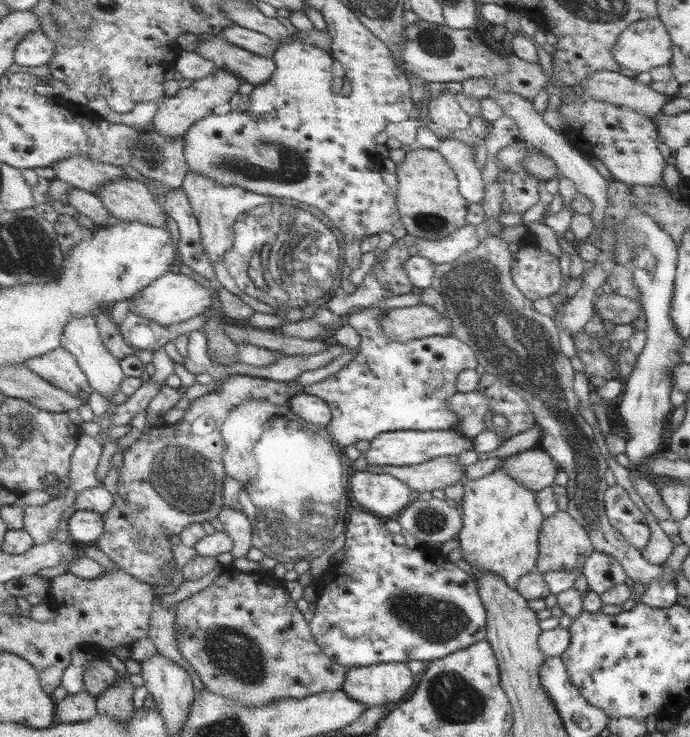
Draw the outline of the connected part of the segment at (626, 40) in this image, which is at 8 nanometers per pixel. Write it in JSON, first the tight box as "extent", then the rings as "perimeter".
{"extent":[614,16,672,74],"perimeter":[[[658,16],[632,23],[614,46],[614,59],[634,74],[668,65],[672,58],[671,35]]]}

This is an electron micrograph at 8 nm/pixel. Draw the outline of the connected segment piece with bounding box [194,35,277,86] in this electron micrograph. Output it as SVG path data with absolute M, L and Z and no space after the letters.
M214 35L208 41L198 39L198 48L194 50L202 58L212 61L216 69L234 73L241 80L258 85L266 82L276 70L273 57L263 57L238 45L234 46L221 35Z

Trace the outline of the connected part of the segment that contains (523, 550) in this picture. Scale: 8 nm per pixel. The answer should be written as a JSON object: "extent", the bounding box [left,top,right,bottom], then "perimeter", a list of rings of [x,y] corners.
{"extent":[458,467,545,589],"perimeter":[[[501,467],[478,480],[464,480],[464,488],[460,506],[463,527],[458,534],[463,560],[485,572],[493,572],[501,576],[510,588],[516,589],[519,580],[524,575],[534,572],[538,563],[539,534],[545,518],[538,509],[535,493],[520,486]]]}

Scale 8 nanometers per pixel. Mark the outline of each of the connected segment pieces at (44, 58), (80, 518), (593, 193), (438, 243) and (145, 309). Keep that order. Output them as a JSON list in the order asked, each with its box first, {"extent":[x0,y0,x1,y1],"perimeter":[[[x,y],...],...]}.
[{"extent":[15,30,54,66],"perimeter":[[[43,30],[32,31],[18,45],[15,62],[22,66],[42,66],[51,62],[54,56],[54,44],[48,40]]]},{"extent":[68,510,107,545],"perimeter":[[[78,510],[68,519],[69,538],[77,545],[96,545],[107,531],[106,521],[99,512]]]},{"extent":[489,84,609,231],"perimeter":[[[493,84],[489,97],[492,98],[492,100],[496,100],[502,107],[504,115],[512,117],[516,121],[516,126],[520,129],[518,140],[534,145],[534,147],[542,148],[542,151],[554,161],[554,165],[556,165],[559,173],[562,174],[562,177],[566,177],[574,182],[578,193],[584,194],[584,196],[594,204],[594,209],[592,209],[592,213],[589,216],[592,218],[592,221],[595,222],[594,231],[598,230],[598,226],[603,225],[606,206],[608,206],[606,192],[608,192],[609,181],[604,180],[595,166],[592,166],[590,162],[585,160],[586,156],[584,156],[584,154],[570,146],[562,132],[558,132],[552,129],[552,127],[548,127],[548,124],[541,119],[542,116],[540,113],[534,109],[532,101],[526,100],[523,96],[518,96],[513,92],[497,92],[495,84]]]},{"extent":[403,224,480,265],"perimeter":[[[468,224],[438,240],[426,240],[411,234],[404,235],[403,240],[406,242],[411,256],[427,258],[434,265],[452,263],[465,252],[471,251],[480,244],[476,227]]]},{"extent":[130,272,214,327],"perimeter":[[[168,272],[166,275],[160,276],[155,283],[143,288],[137,298],[130,301],[130,310],[140,316],[156,321],[162,326],[169,327],[171,324],[186,322],[195,316],[203,314],[206,308],[212,306],[214,291],[210,291],[200,284],[196,283],[192,278],[183,274],[173,274]]]}]

